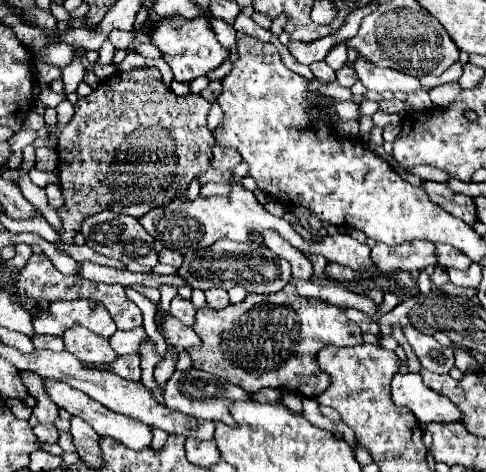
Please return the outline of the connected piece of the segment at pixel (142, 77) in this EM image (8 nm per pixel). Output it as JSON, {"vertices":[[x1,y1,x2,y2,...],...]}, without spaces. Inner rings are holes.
{"vertices":[[157,68,115,72,89,96,79,98,75,104,75,114,67,124,55,124,47,128,49,134,57,136,59,184,65,200,65,206,59,212,65,228,61,240,73,242,73,236,81,228,83,220,95,212,113,210,117,214,131,214,133,218,141,218,153,208,167,206,167,202,183,194,195,176,209,170,211,150,215,146,213,132,207,128,209,110,211,104,201,94,177,96,167,90]]}

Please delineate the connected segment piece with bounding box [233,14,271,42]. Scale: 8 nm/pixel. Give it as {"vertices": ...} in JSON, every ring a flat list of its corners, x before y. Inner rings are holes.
{"vertices":[[243,14,237,16,233,28,235,28,237,32,243,32,245,36,253,36,253,38,257,38,257,40,261,40,261,42,269,42,269,38,271,38,271,32,269,32,269,30,259,28,249,16,243,16]]}

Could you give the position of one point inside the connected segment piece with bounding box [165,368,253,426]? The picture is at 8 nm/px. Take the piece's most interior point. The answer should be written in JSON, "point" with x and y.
{"point":[194,392]}

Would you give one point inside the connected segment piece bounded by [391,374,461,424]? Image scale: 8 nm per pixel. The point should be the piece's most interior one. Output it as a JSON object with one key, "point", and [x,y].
{"point":[408,390]}

